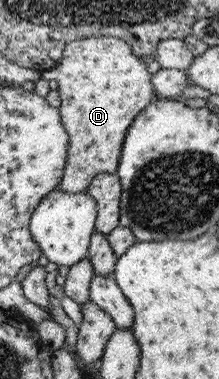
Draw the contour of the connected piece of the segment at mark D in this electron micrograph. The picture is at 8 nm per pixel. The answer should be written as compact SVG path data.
M90 37L67 42L63 48L58 68L42 71L39 78L57 82L60 103L59 120L68 135L67 157L63 175L59 181L61 192L81 192L86 190L92 178L103 172L114 174L118 165L121 147L131 121L156 98L145 64L141 64L133 54L129 44L114 37Z

